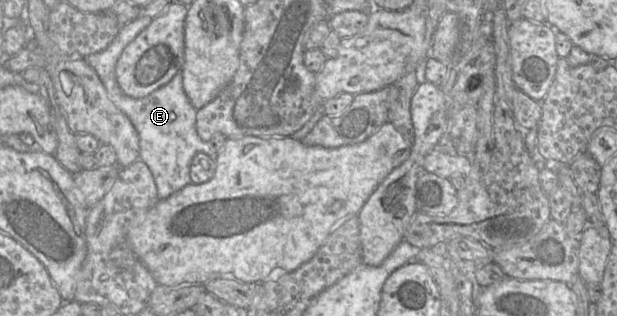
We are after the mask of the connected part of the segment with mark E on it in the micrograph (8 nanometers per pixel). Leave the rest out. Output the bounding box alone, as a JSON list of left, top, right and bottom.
[84,16,217,200]

